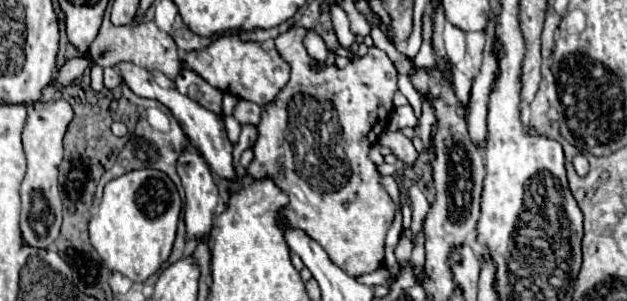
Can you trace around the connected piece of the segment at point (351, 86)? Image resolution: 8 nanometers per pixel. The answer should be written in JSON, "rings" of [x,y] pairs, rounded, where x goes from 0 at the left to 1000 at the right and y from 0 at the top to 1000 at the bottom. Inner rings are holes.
{"rings":[[[463,90],[456,110],[440,123],[440,163],[447,189],[463,216],[463,269],[456,289],[443,309],[443,329],[431,336],[418,362],[418,395],[411,409],[411,462],[402,488],[405,535],[396,555],[396,575],[405,595],[437,595],[459,648],[463,674],[453,688],[453,721],[459,728],[459,748],[475,754],[488,767],[498,794],[504,794],[514,827],[520,827],[523,854],[561,920],[593,907],[600,900],[612,867],[612,794],[616,774],[628,734],[628,674],[622,648],[606,621],[606,575],[600,568],[600,548],[587,522],[587,495],[603,468],[612,422],[619,415],[619,382],[628,362],[625,322],[635,302],[632,282],[632,229],[619,183],[606,169],[603,156],[590,156],[587,176],[568,203],[561,203],[552,223],[523,216],[514,229],[504,229],[504,196],[498,196],[488,176],[485,156],[488,96],[485,90]],[[463,342],[472,349],[498,349],[498,409],[494,409],[494,601],[475,581],[472,568],[453,568],[443,548],[443,528],[453,515],[453,462],[459,435],[459,362]]]}

